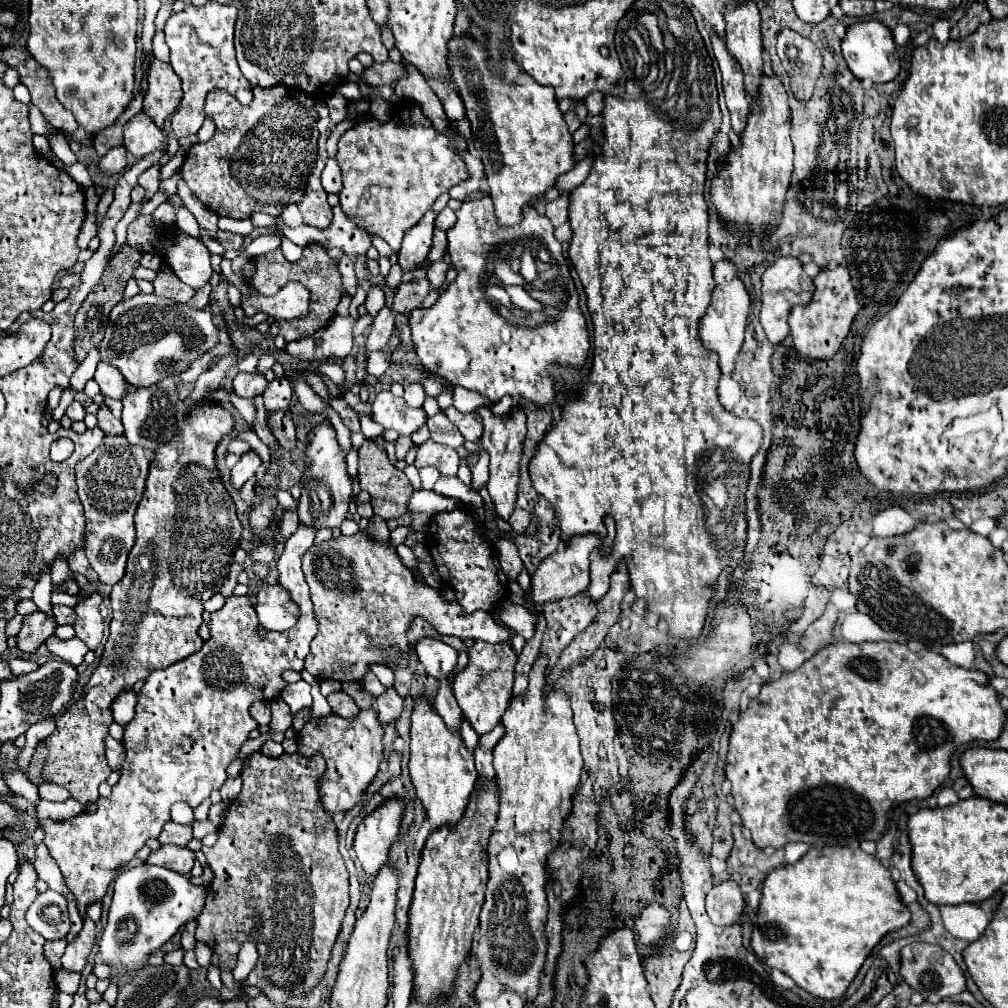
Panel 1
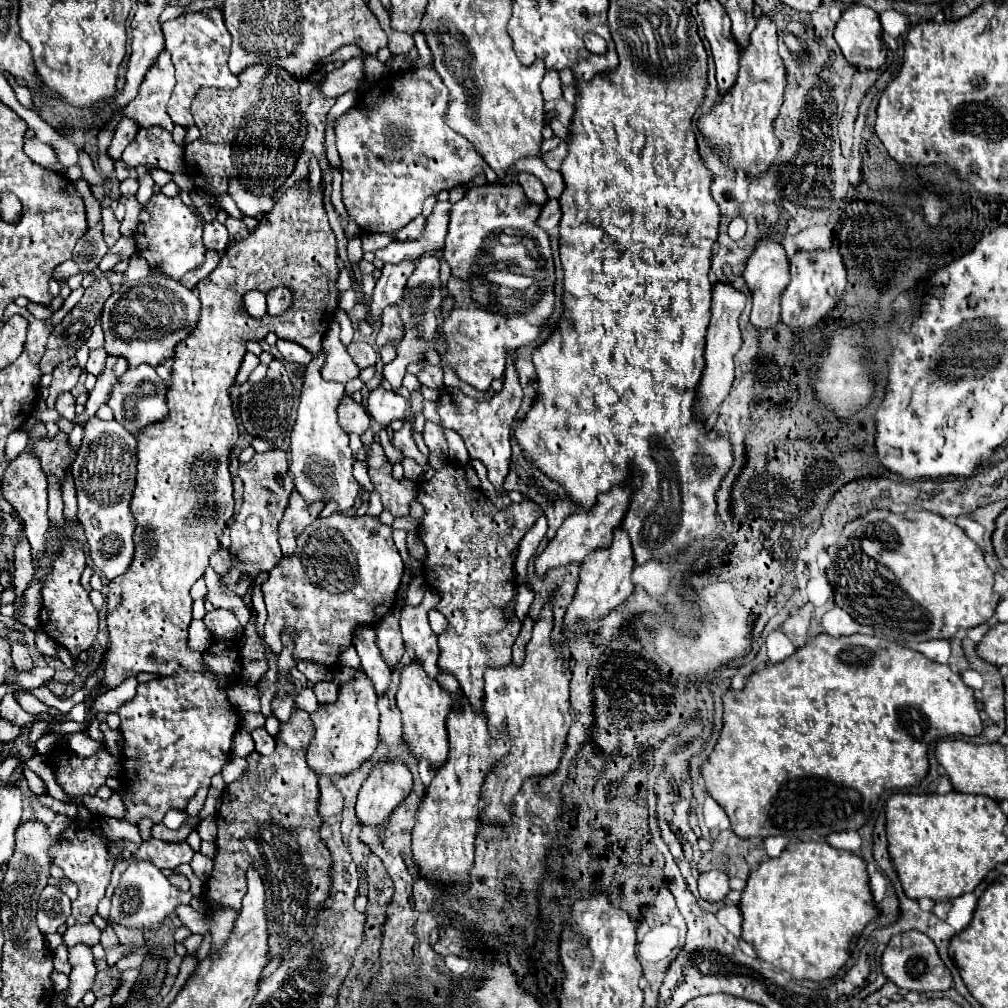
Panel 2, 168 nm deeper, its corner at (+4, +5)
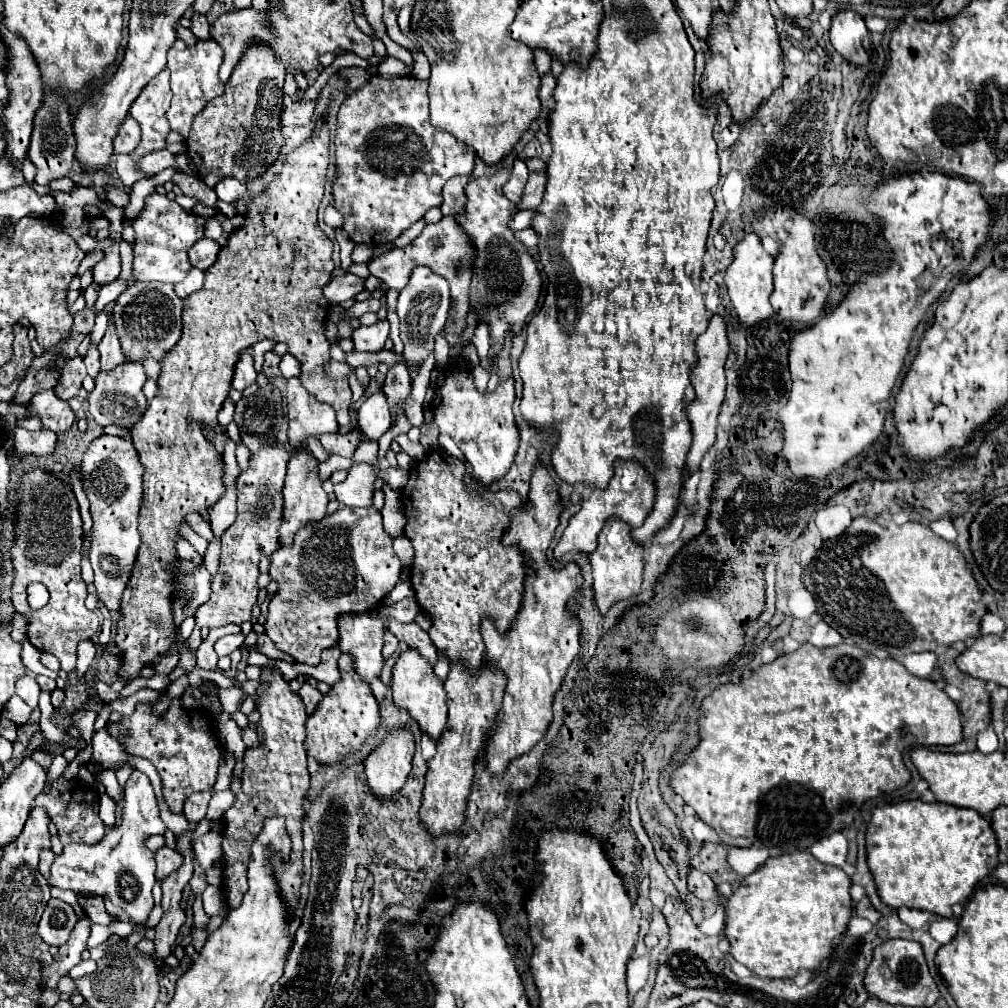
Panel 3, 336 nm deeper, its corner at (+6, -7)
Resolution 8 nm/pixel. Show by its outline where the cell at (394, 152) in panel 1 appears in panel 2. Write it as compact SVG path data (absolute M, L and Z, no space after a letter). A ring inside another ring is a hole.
M410 68L404 72L390 72L384 80L376 82L370 92L366 92L358 106L344 112L336 122L336 146L340 152L342 166L342 196L348 216L352 216L358 226L366 232L386 232L394 234L402 230L422 212L422 202L438 194L444 188L454 188L456 184L466 186L474 176L484 172L484 158L476 152L474 144L460 136L456 130L448 128L444 114L448 112L448 88L430 68Z

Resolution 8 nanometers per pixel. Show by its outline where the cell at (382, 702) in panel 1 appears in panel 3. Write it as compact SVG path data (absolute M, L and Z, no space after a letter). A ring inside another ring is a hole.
M376 612L366 614L346 614L338 616L338 632L340 632L340 650L354 656L356 672L370 682L380 676L382 670L382 638L384 638L386 622Z

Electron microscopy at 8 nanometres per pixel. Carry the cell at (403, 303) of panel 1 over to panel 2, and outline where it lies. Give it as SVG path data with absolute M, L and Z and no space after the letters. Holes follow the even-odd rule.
M398 304L390 306L390 308L384 308L382 312L382 328L376 336L376 344L384 346L388 342L400 342L402 336L404 336L404 326L402 326L402 320L400 320L400 314L398 314Z

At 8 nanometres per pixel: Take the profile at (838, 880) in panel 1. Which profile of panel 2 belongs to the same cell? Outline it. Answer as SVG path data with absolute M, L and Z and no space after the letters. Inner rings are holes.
M822 842L788 844L778 858L770 858L752 870L746 890L742 892L740 912L744 918L742 938L754 948L758 958L772 964L776 970L786 972L794 980L810 982L834 978L850 958L852 938L882 914L870 890L864 858Z

